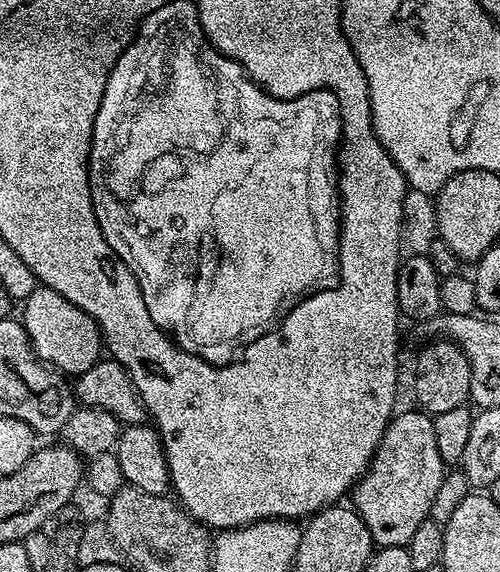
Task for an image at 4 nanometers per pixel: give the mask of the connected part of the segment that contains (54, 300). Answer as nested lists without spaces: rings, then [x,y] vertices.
[[[37,287],[27,300],[22,301],[21,308],[23,329],[27,331],[31,347],[43,363],[50,364],[52,368],[64,374],[78,374],[89,370],[89,366],[101,359],[105,345],[98,322],[89,318],[85,310],[73,306],[69,298],[57,294],[57,290]]]

